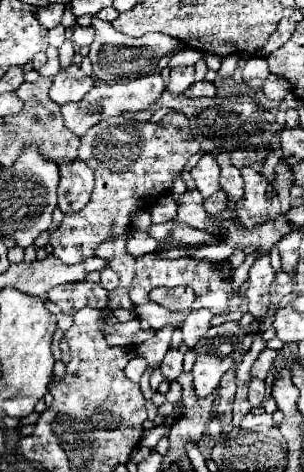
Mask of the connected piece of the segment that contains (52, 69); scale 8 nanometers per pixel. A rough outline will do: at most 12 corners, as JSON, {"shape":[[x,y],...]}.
{"shape":[[47,48],[47,62],[39,68],[43,76],[55,76],[59,72],[57,49]]}

